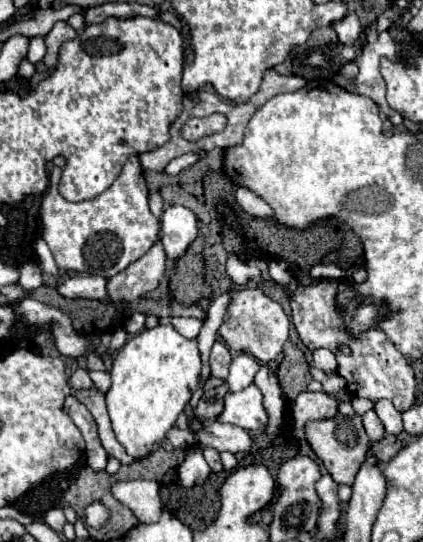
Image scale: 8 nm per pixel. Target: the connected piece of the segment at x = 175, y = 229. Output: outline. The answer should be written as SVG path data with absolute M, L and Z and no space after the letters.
M169 206L161 218L167 258L177 260L197 236L197 216L185 206Z

